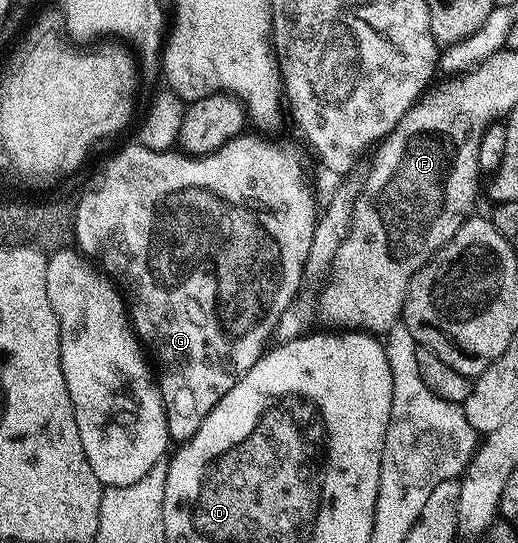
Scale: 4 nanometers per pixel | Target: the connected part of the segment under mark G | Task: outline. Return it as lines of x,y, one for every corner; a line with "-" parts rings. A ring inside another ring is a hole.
255,131
244,132
225,143
225,147
203,157
192,157
182,151
153,151
144,145
132,143
125,146
116,157
108,159
107,166
92,179
91,186
74,202
74,244
78,252
94,262
121,290
127,303
131,325
157,366
159,390
163,396
163,406
167,409
167,436
175,443
185,442
197,435
197,427
205,423
205,415
213,411
216,403
263,356
269,345
267,340
272,340
277,327
277,319
281,319
281,311
289,307
299,289
305,259
309,259
309,246
313,244
315,224
319,221
321,209
320,206
315,206
315,193
311,190
311,181
303,166
302,151
291,141
274,141
271,138
274,136
251,132

